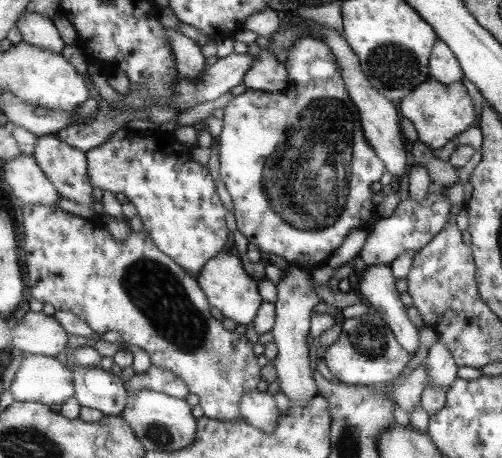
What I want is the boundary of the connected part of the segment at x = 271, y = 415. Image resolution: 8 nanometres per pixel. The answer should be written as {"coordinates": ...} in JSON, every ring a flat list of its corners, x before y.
{"coordinates":[[254,389,242,395,240,403,241,419,262,430,265,434,274,432,276,422,278,422,279,412,272,396,266,391,260,392]]}

